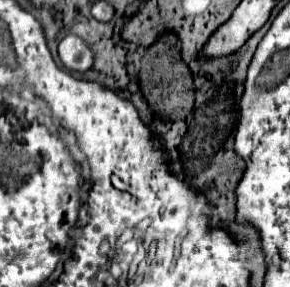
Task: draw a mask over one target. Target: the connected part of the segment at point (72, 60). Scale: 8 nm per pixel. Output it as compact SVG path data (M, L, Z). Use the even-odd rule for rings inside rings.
M67 35L59 43L59 57L71 71L87 71L93 65L93 51L77 35Z

